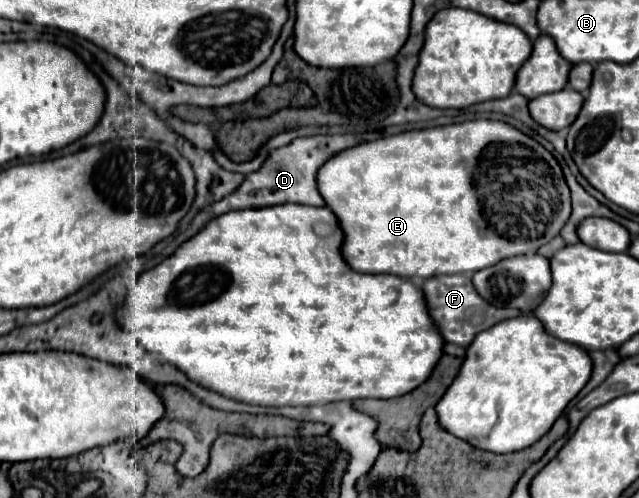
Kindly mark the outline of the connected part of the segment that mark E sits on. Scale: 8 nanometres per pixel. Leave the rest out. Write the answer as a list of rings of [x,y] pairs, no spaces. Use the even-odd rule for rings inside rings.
[[[473,120],[411,130],[363,142],[327,160],[317,174],[317,182],[319,192],[339,218],[345,232],[345,262],[355,272],[369,274],[395,274],[427,280],[439,274],[477,272],[511,256],[535,254],[543,244],[559,236],[563,224],[571,216],[571,192],[559,162],[539,142],[535,146],[533,138],[499,120]],[[471,172],[475,186],[473,194],[477,192],[475,198],[473,194],[465,194],[471,192],[467,190],[467,184],[471,184]]]

